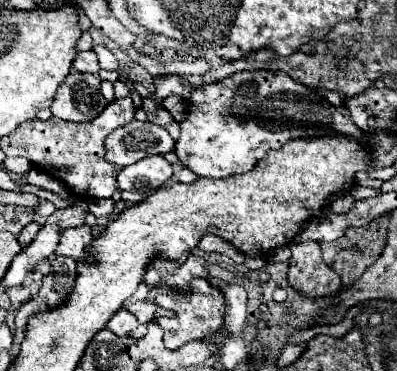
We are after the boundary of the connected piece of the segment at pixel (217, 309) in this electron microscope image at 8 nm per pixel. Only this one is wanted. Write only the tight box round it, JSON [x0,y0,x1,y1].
[156,279,226,349]

